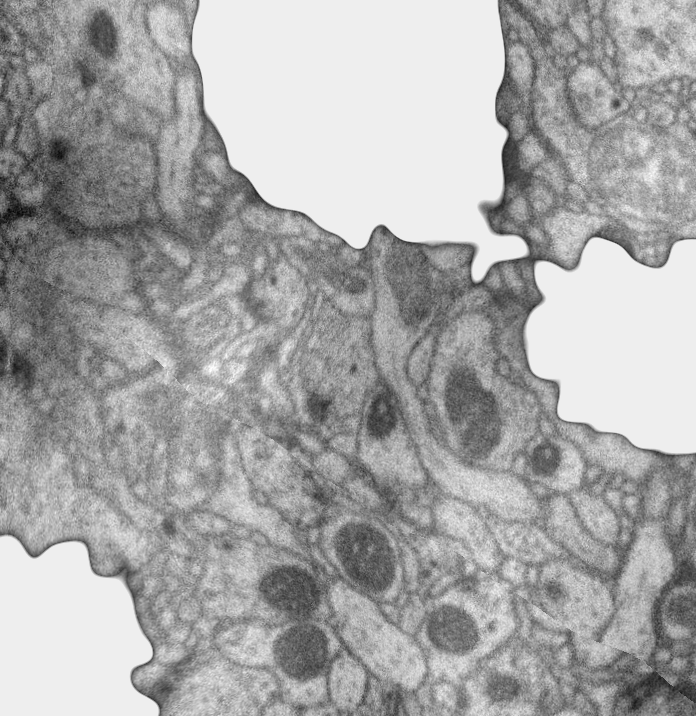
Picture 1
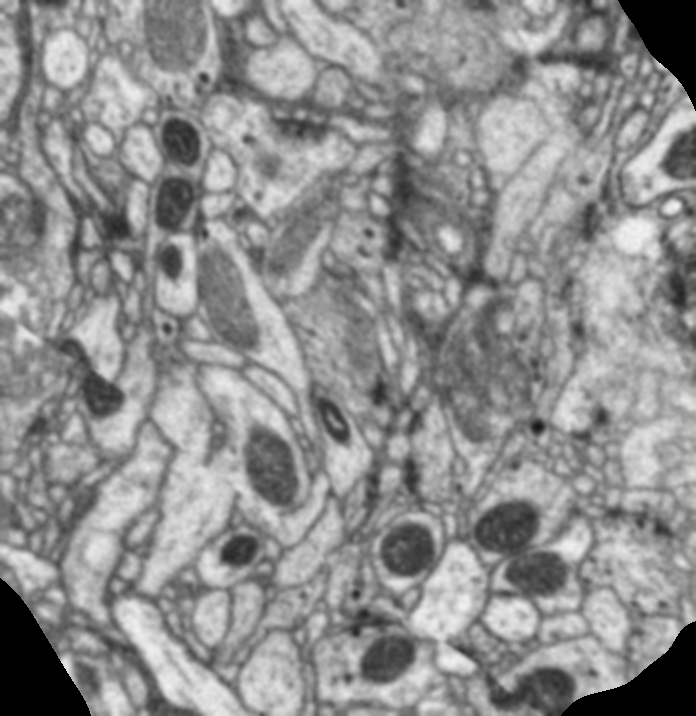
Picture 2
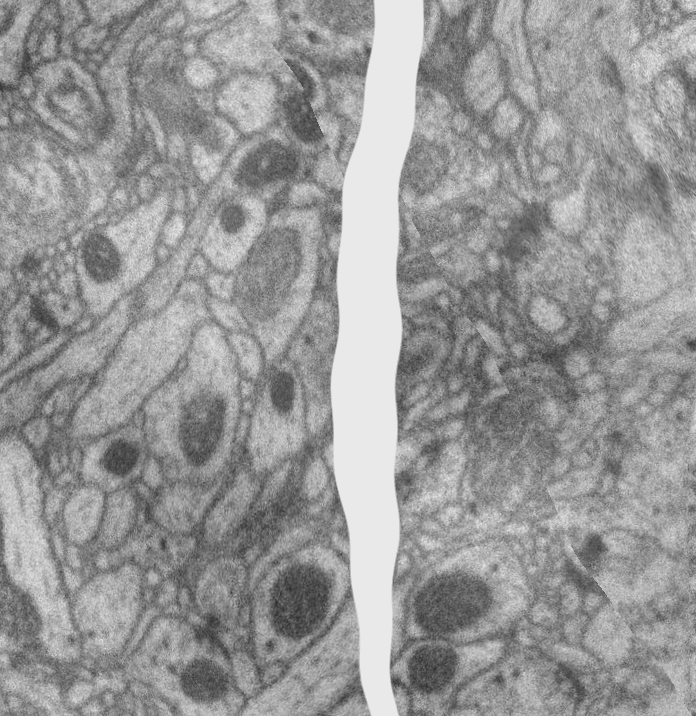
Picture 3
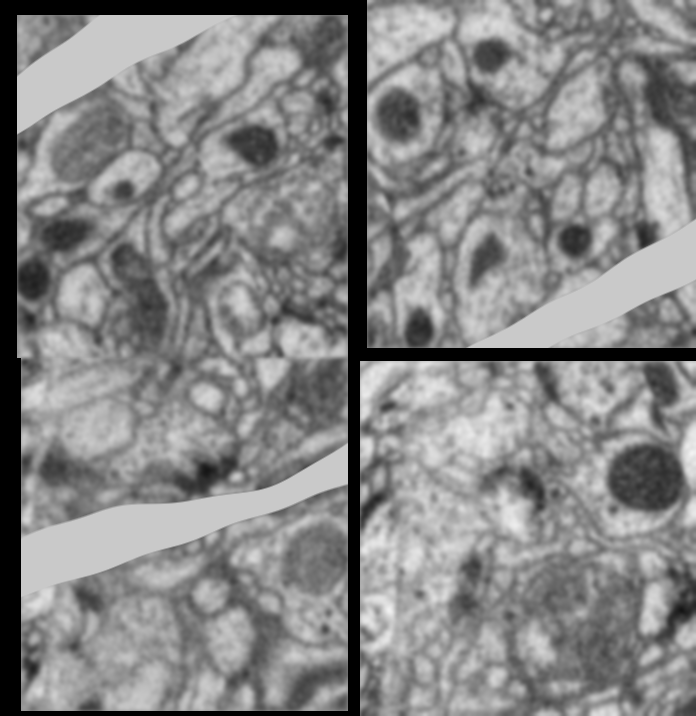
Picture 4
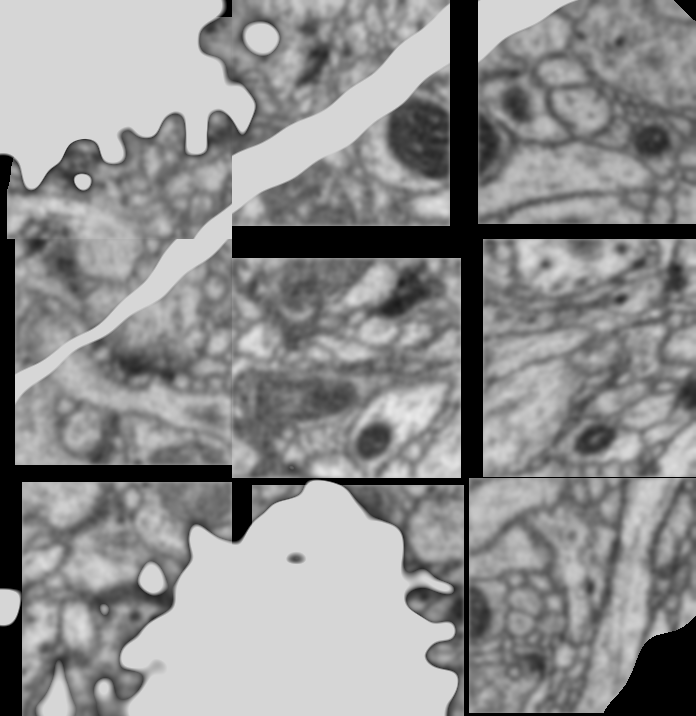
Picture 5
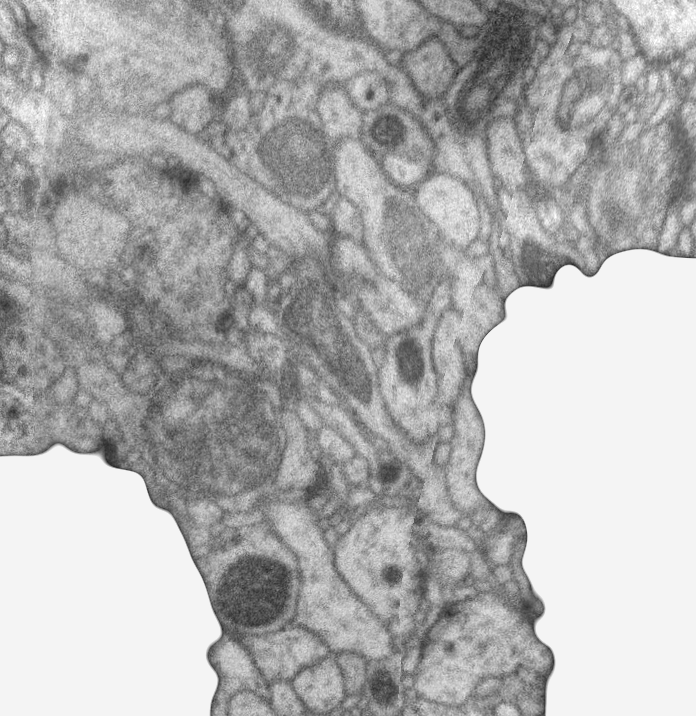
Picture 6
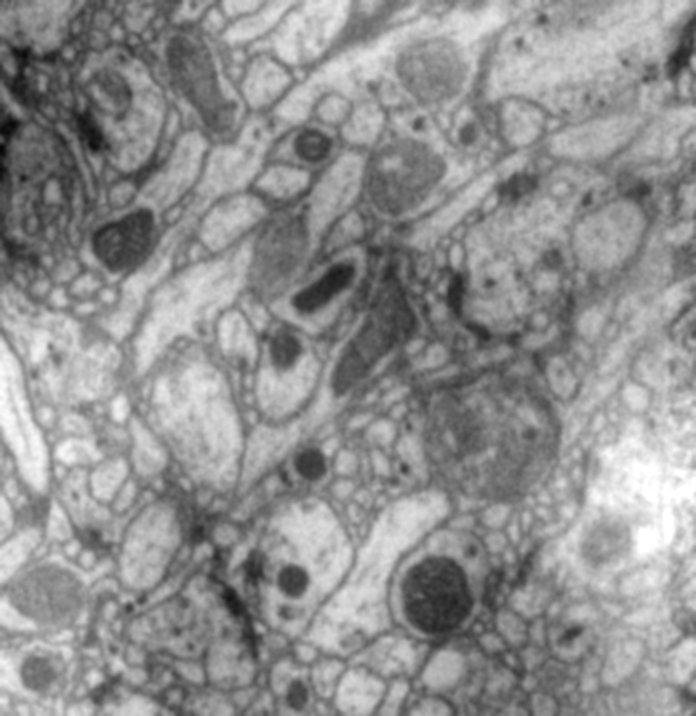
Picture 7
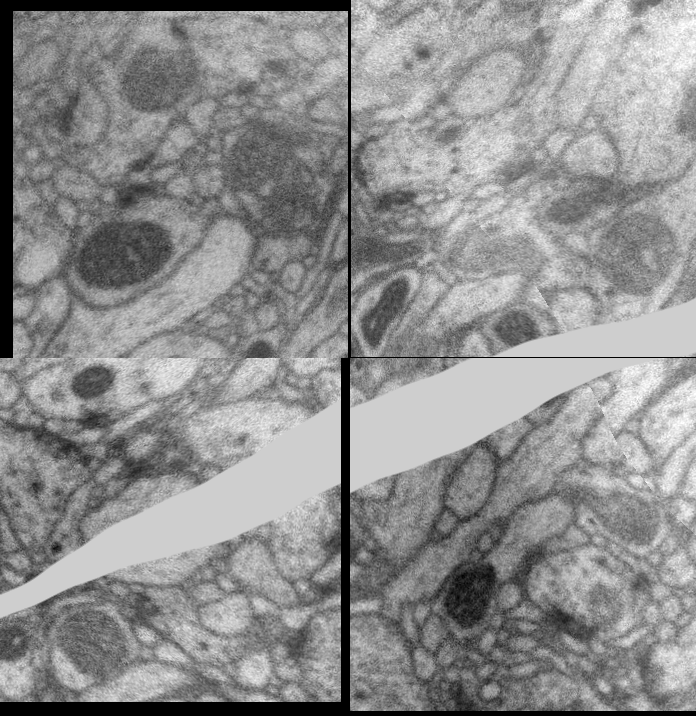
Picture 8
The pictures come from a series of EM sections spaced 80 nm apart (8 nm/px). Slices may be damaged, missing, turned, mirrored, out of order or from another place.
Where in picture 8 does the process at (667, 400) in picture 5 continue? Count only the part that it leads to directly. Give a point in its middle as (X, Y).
(233, 615)

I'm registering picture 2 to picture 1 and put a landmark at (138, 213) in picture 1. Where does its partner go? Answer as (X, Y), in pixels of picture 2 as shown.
(441, 96)

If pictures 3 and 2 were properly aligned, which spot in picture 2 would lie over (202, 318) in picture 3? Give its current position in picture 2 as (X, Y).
(198, 369)

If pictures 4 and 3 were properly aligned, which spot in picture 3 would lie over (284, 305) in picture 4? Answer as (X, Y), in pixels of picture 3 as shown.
(9, 89)

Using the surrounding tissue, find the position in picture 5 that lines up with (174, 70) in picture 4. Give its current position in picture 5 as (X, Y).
(453, 509)

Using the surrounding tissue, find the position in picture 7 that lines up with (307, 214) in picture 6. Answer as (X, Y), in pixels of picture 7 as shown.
(391, 229)

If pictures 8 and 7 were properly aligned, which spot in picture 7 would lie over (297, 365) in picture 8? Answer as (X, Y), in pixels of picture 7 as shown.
(264, 395)

